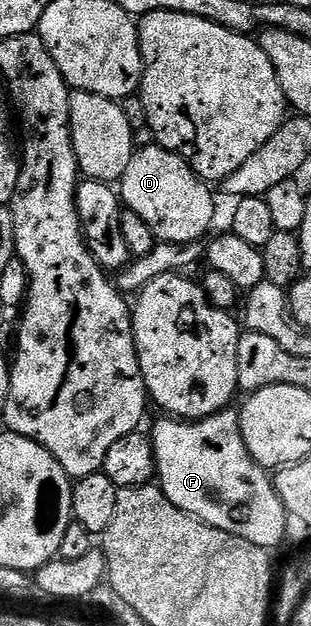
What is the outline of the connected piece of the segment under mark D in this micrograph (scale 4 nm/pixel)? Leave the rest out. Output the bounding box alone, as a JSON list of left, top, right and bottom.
[117,142,215,244]

